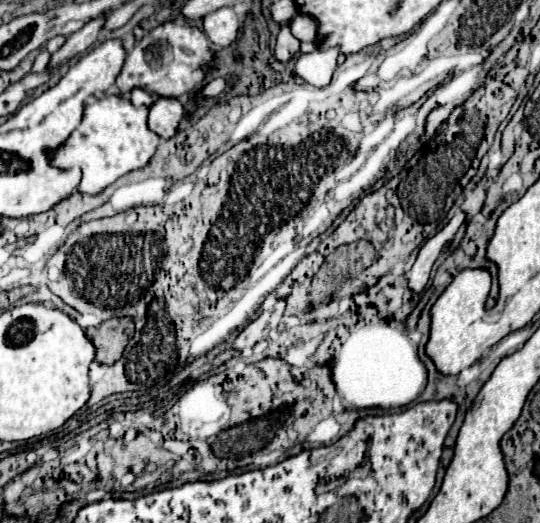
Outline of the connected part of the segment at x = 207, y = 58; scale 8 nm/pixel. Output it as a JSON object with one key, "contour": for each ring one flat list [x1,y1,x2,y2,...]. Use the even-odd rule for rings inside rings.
{"contour":[[166,21,152,29,142,41,128,53,126,63,116,79,116,85,122,95,132,93,132,89,140,87,158,97,182,97,202,87,204,69,214,61,214,51,210,49,210,41,204,33,194,27,178,25,176,21]]}

